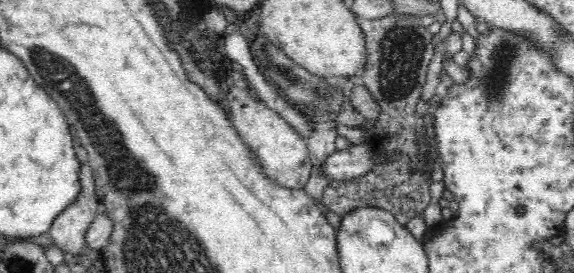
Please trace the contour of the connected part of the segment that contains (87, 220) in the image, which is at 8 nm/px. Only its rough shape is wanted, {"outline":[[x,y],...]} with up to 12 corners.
{"outline":[[81,163],[80,194],[49,229],[58,247],[85,252],[84,233],[100,203],[90,165]]}

